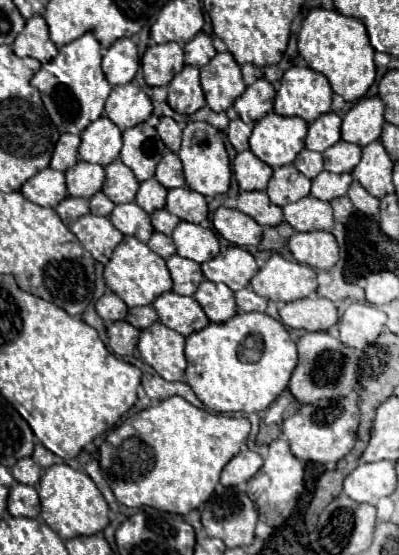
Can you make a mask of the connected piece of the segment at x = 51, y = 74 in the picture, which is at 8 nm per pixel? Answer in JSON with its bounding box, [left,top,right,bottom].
[31,32,111,134]

